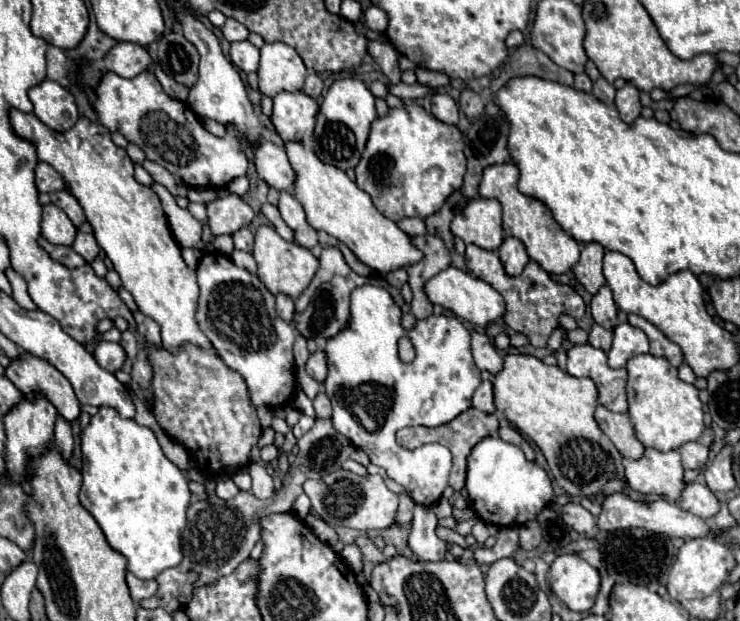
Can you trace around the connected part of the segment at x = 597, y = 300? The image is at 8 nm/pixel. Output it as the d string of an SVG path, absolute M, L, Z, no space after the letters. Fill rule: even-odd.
M603 286L591 300L591 314L595 322L607 330L613 330L617 324L617 306L609 286Z

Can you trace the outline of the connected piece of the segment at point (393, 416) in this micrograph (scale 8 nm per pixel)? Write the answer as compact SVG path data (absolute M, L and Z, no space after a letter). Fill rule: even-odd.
M359 286L351 292L351 320L335 338L327 340L329 374L325 380L325 392L333 404L333 426L345 434L357 448L361 448L369 460L383 466L387 474L399 482L417 506L433 506L443 490L449 486L451 452L441 444L427 444L417 450L405 450L395 442L395 434L405 426L441 426L457 418L471 408L473 392L481 384L479 368L471 356L471 332L455 316L429 316L417 320L415 328L405 330L401 326L401 308L393 302L391 294L379 286ZM407 336L415 348L415 360L403 364L397 352L399 338Z

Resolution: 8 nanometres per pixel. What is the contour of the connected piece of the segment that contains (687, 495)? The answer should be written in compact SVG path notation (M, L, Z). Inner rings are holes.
M691 482L685 486L679 506L687 512L693 512L695 516L705 518L705 520L715 516L721 508L717 496L705 484L697 484L697 482Z

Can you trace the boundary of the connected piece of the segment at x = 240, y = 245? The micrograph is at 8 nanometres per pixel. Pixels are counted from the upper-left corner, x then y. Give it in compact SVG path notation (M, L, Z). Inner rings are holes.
M241 228L239 232L233 234L233 242L235 242L237 250L251 252L253 250L253 232L249 228Z

